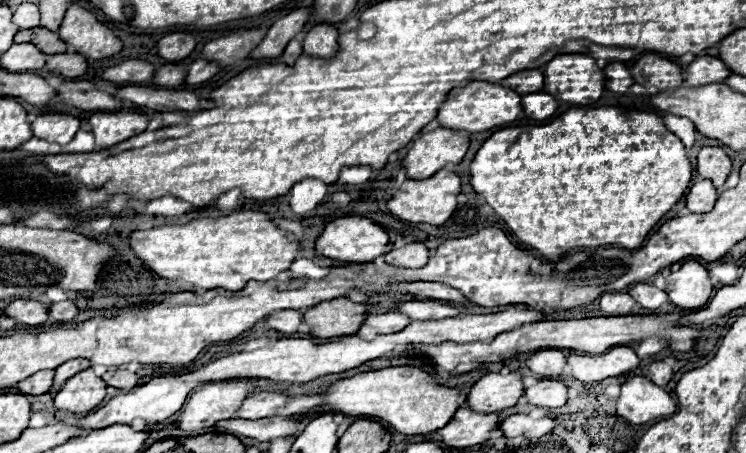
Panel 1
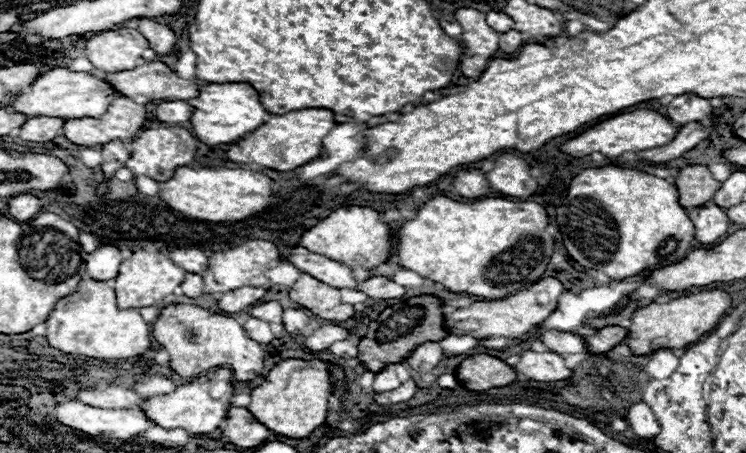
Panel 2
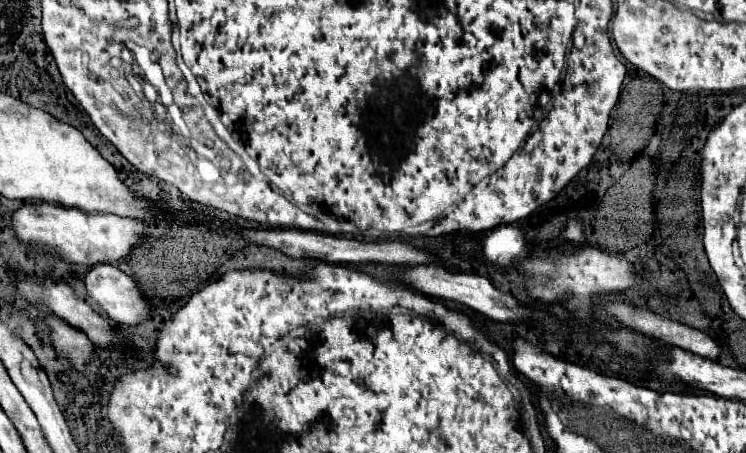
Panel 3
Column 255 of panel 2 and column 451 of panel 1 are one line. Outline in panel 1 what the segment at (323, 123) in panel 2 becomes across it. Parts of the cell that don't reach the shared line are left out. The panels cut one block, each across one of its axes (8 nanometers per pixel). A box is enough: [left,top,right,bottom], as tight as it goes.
[400,128,468,180]

